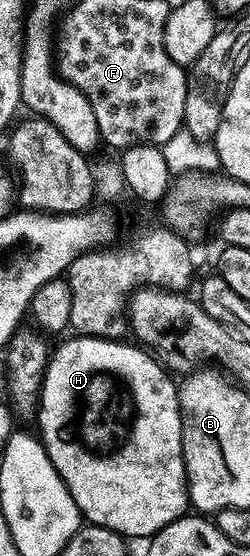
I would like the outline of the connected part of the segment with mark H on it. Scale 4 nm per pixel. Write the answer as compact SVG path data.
M70 336L66 343L58 351L49 355L46 372L42 376L38 402L38 430L40 441L56 472L64 480L72 500L76 500L79 515L87 523L95 526L103 526L114 530L127 540L143 538L149 540L163 530L168 524L172 524L178 518L183 517L188 510L188 491L186 488L186 465L182 455L182 409L178 399L177 381L173 382L171 375L165 366L158 361L153 353L147 352L141 345L129 346L126 340L113 338L87 338L85 336Z

